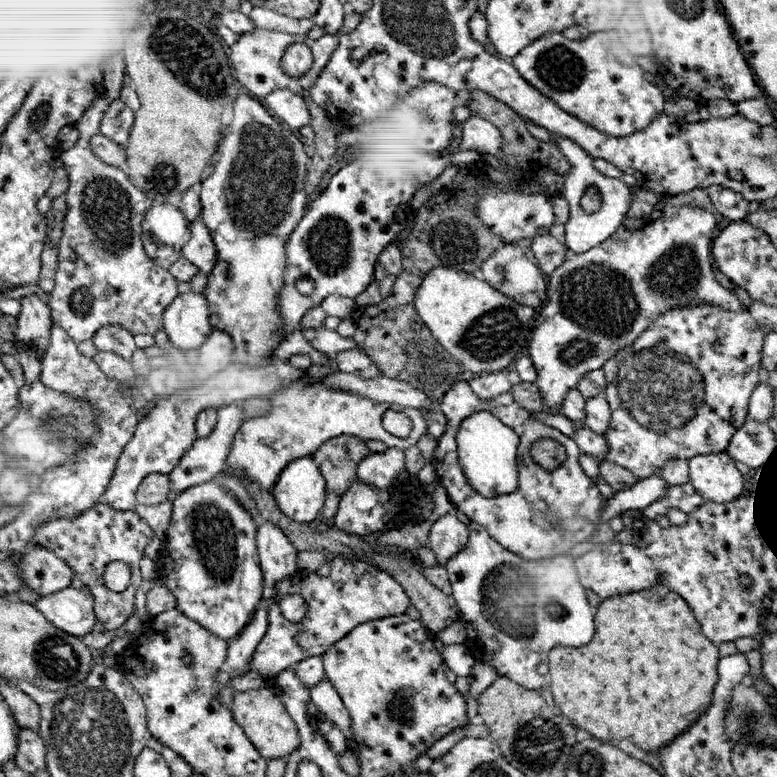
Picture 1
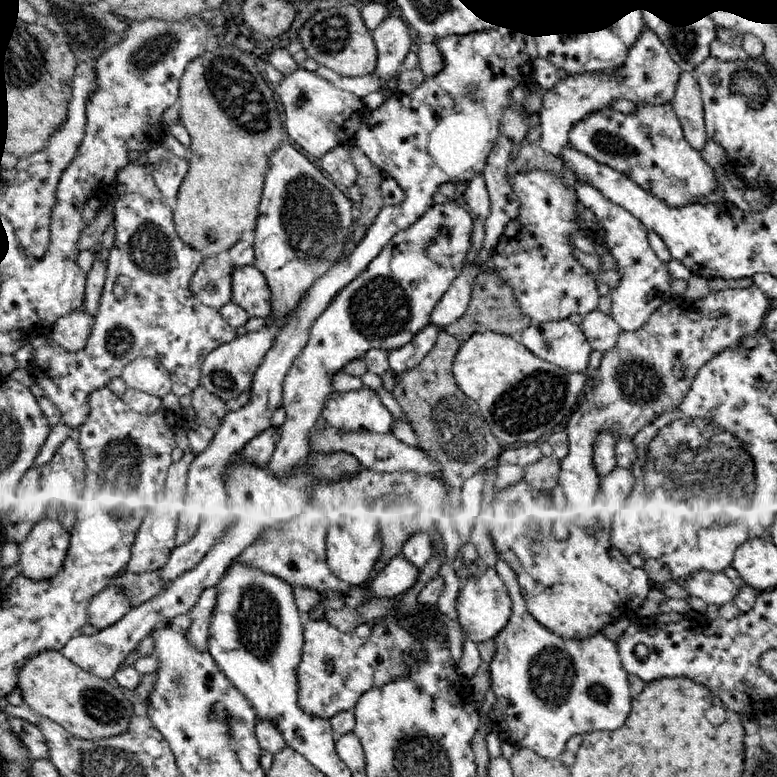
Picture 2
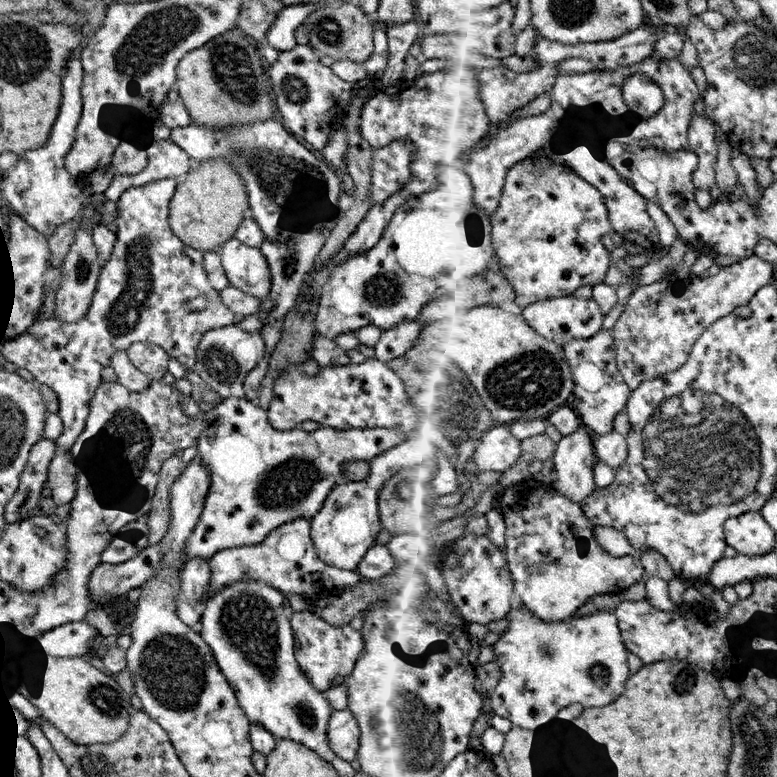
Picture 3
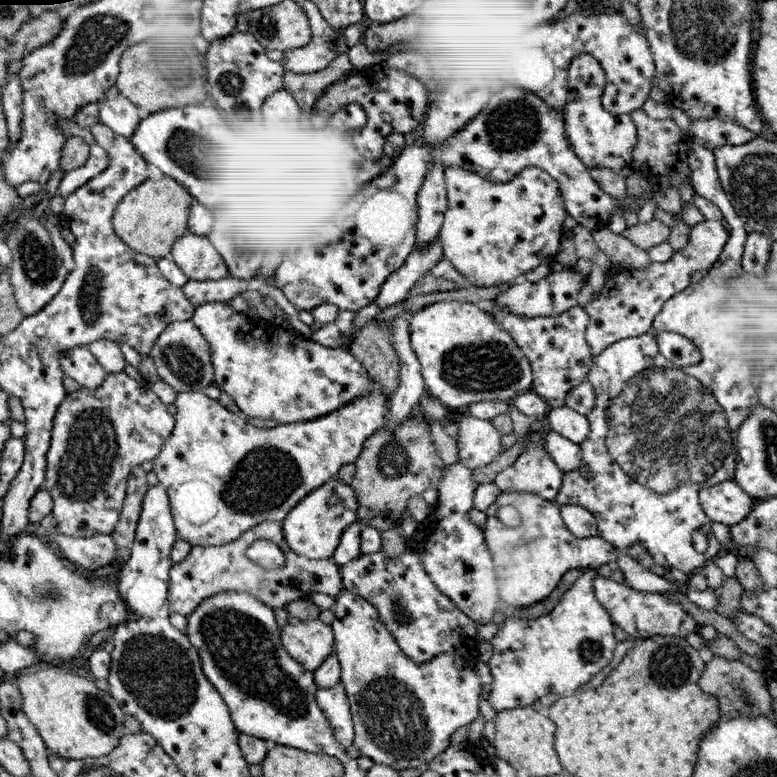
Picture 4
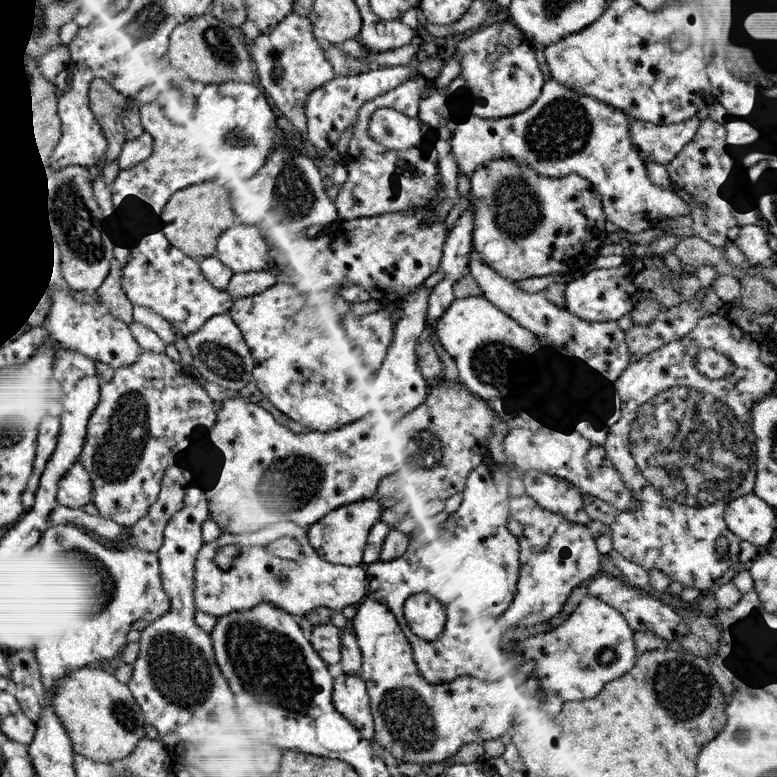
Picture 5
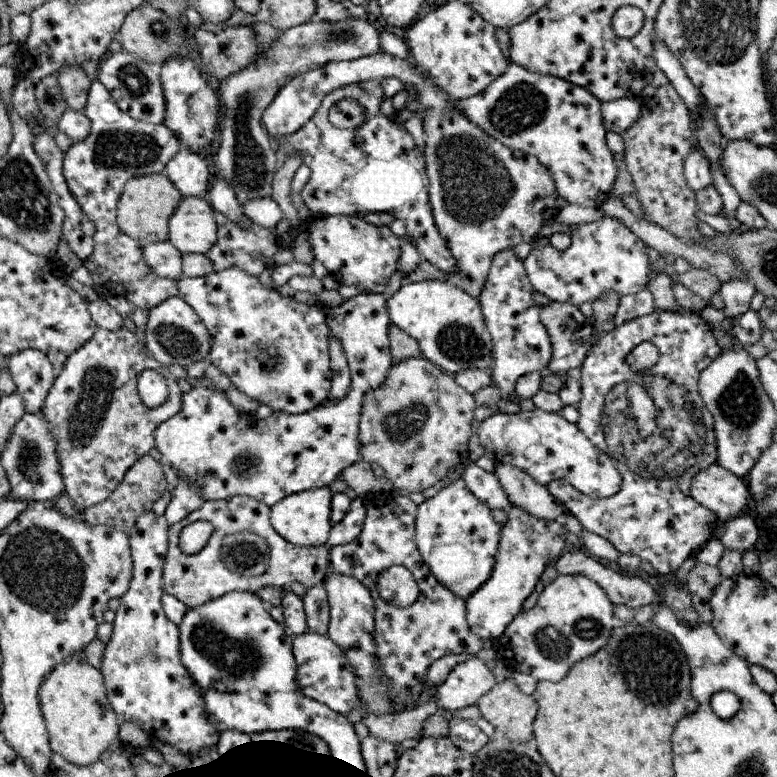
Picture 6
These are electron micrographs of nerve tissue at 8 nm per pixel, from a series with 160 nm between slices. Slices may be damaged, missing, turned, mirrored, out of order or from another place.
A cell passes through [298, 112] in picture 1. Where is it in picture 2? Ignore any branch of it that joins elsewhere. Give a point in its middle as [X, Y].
[338, 165]

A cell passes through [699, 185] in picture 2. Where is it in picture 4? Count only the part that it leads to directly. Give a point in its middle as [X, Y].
[538, 60]

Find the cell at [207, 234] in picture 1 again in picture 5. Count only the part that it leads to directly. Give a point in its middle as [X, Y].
[243, 250]

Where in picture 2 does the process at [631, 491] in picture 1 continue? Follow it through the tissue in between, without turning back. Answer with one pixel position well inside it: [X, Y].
[715, 588]

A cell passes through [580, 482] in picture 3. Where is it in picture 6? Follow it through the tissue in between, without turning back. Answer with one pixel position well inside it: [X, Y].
[525, 492]

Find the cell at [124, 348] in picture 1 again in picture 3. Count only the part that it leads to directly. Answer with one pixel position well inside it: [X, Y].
[149, 359]

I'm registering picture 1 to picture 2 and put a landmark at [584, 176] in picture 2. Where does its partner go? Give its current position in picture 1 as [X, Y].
[527, 100]

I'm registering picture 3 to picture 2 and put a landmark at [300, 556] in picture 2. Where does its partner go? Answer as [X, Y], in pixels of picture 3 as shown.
[291, 544]

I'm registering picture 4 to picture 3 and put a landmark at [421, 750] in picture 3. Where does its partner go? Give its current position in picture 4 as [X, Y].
[416, 745]

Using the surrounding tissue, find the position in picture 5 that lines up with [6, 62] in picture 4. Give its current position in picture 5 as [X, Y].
[65, 47]

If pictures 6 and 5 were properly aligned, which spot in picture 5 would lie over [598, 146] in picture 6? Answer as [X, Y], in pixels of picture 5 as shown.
[640, 169]

